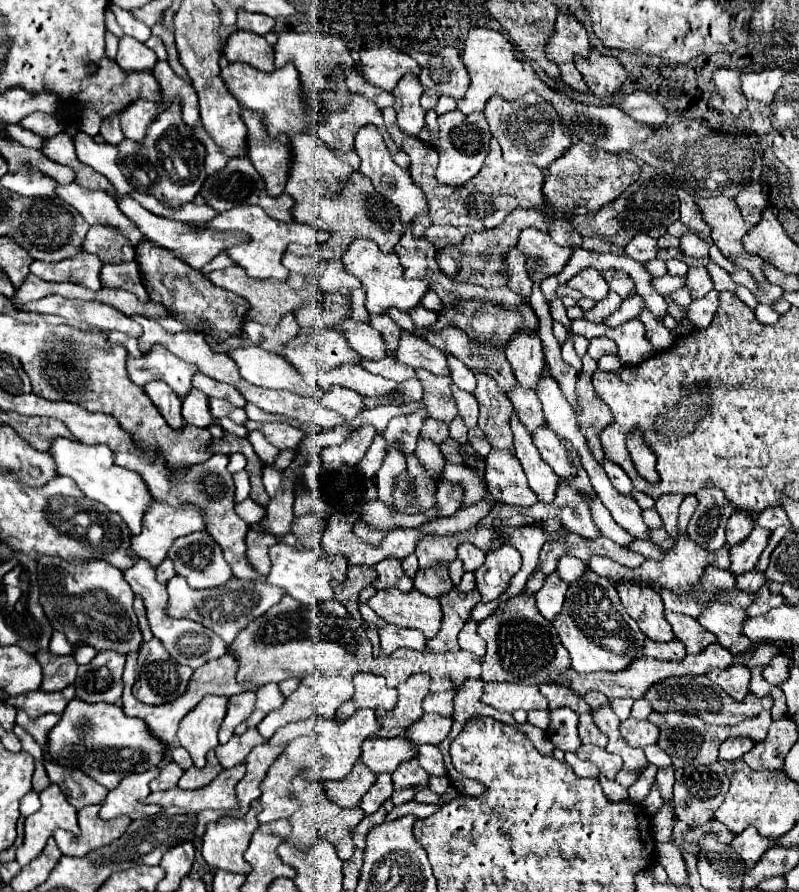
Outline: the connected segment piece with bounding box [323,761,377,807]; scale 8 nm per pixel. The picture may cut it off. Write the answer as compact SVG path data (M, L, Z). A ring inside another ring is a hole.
M361 761L355 763L353 771L341 781L323 781L325 791L333 803L339 807L357 807L361 797L371 789L377 775L369 771Z

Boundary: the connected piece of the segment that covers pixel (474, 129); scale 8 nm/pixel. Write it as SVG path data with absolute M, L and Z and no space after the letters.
M459 109L445 113L445 115L439 115L437 123L439 123L439 145L437 145L439 167L435 171L435 177L439 183L459 187L479 173L479 169L487 157L489 139L491 139L489 125L487 125L483 113L465 115Z

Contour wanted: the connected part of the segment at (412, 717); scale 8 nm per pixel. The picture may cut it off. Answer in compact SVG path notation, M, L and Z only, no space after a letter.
M411 675L405 683L397 687L399 701L397 705L387 711L381 719L381 729L377 737L395 737L405 731L405 727L411 727L417 719L423 715L423 697L429 693L429 675Z

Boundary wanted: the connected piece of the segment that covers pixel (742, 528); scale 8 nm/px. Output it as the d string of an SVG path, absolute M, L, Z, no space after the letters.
M733 513L727 521L727 529L725 529L725 537L727 537L727 545L737 545L741 541L747 539L747 535L753 529L753 519L749 519L749 515L743 513Z

